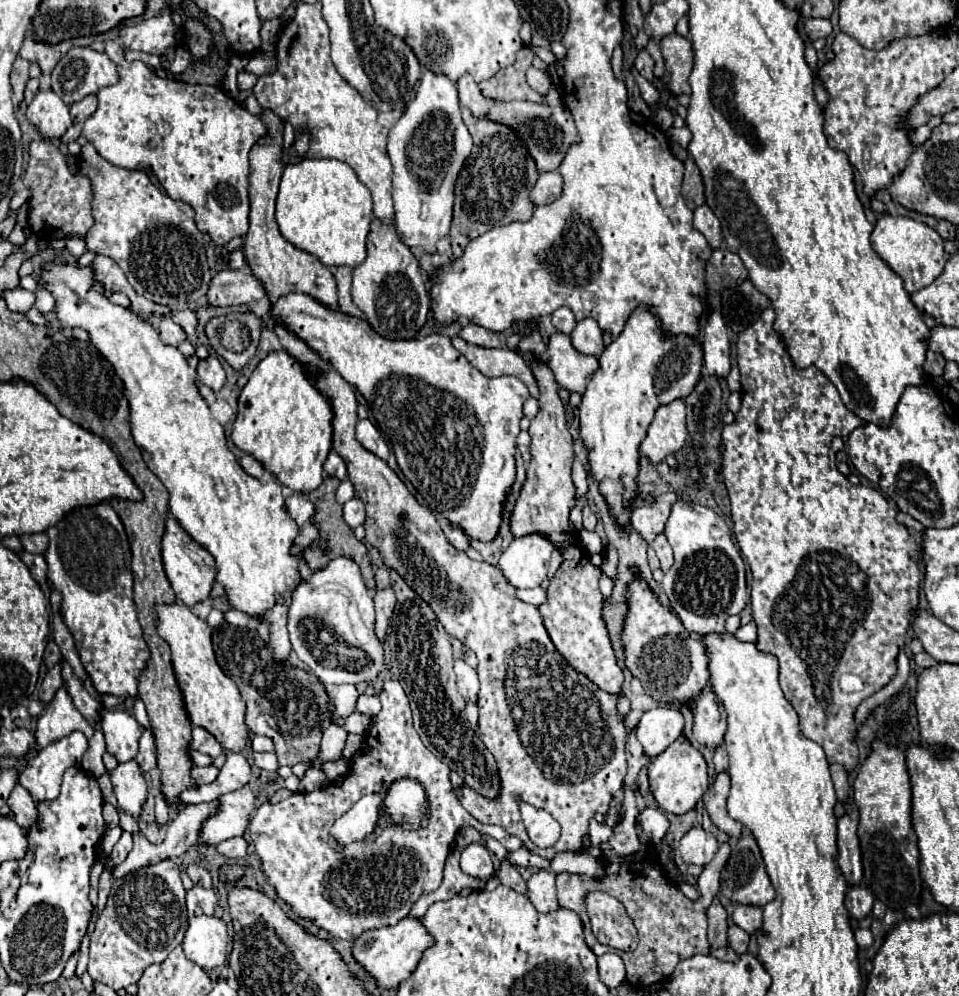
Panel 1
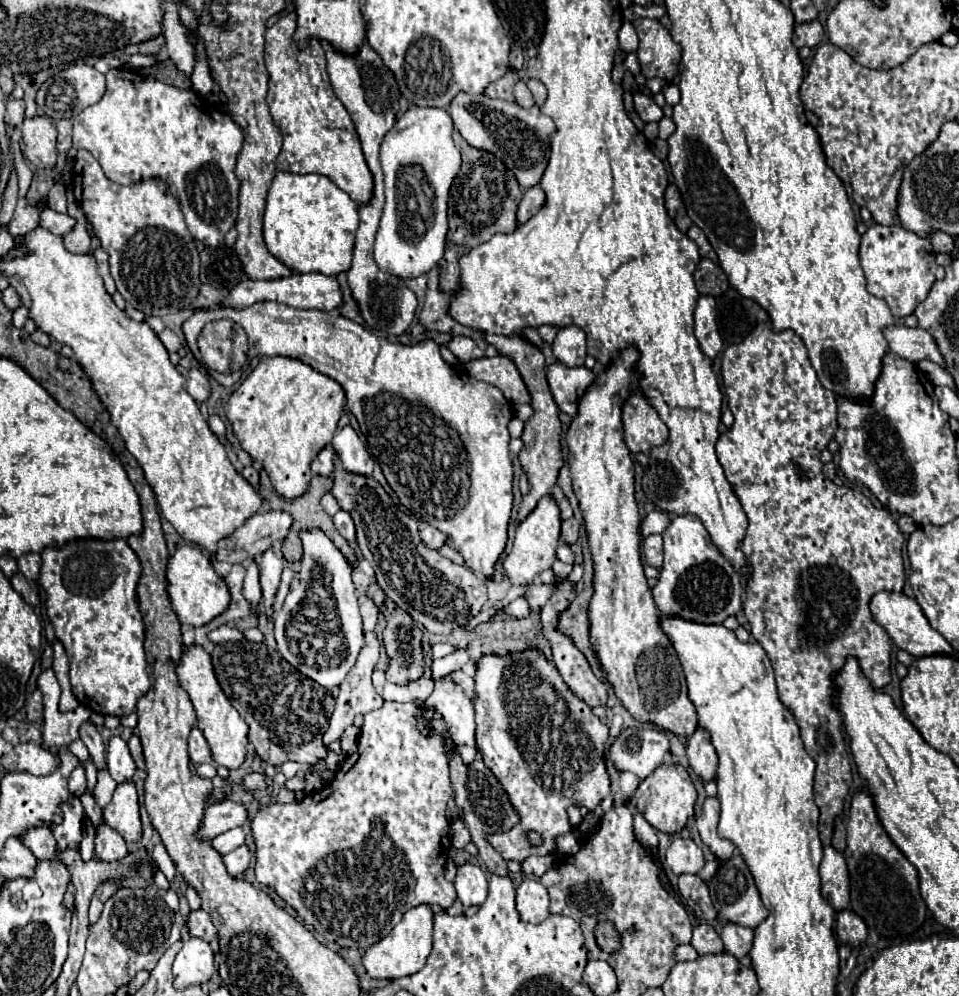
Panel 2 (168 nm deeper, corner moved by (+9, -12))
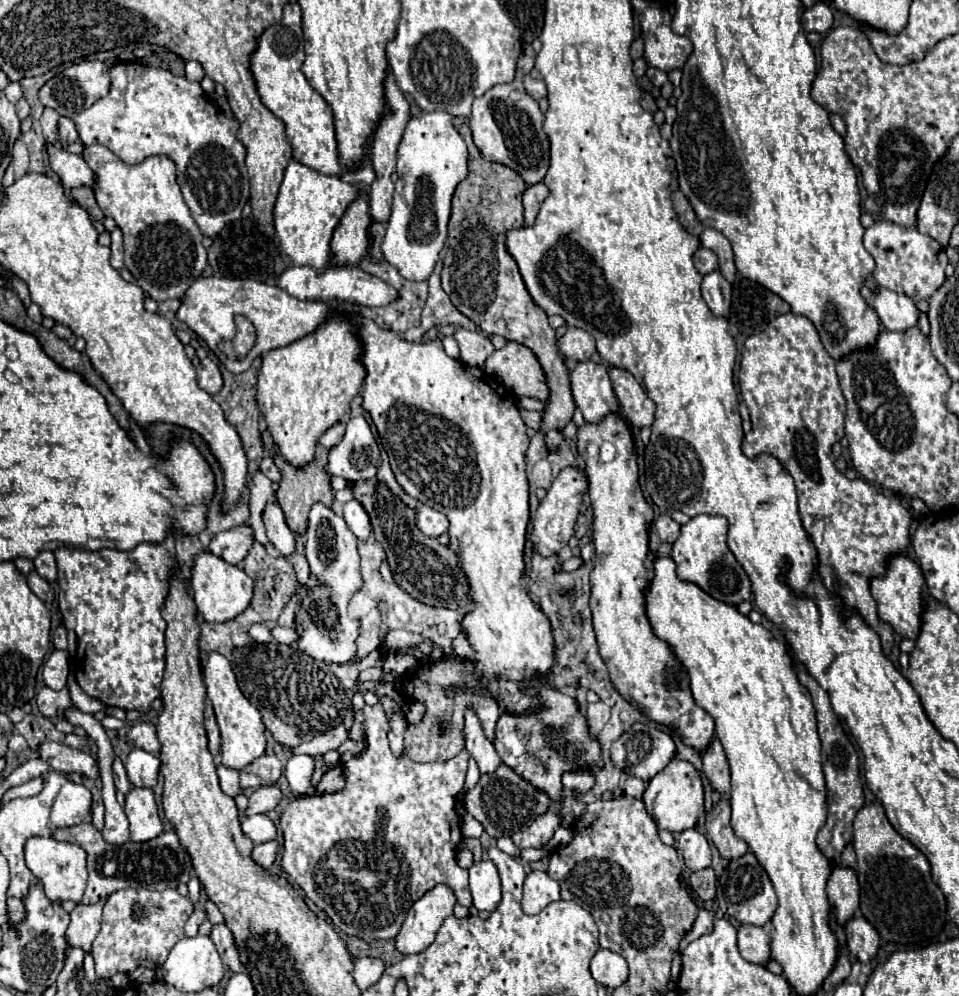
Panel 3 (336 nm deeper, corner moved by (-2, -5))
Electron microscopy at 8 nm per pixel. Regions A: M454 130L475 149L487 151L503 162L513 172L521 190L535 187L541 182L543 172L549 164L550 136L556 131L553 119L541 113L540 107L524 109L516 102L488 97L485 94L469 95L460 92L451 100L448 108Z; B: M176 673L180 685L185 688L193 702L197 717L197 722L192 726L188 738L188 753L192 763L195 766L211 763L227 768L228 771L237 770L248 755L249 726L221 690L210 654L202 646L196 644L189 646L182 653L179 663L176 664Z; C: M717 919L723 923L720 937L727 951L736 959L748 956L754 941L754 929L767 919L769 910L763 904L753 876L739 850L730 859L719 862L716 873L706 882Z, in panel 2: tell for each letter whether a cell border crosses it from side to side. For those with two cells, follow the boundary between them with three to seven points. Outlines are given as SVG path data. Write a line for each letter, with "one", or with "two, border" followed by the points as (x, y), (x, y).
A: one
B: two, border (195, 724), (202, 732), (214, 763)
C: two, border (723, 923), (726, 921), (734, 922), (748, 926), (753, 930)

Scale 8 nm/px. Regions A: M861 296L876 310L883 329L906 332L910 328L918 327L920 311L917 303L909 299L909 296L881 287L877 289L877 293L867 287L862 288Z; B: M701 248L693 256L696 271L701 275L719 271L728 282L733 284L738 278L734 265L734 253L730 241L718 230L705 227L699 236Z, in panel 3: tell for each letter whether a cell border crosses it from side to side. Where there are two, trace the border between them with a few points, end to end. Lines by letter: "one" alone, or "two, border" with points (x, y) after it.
A: one
B: two, border (701, 247), (707, 247), (717, 257), (719, 271)

